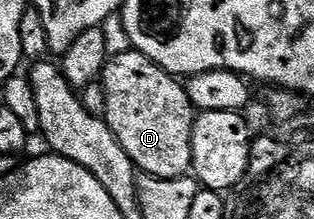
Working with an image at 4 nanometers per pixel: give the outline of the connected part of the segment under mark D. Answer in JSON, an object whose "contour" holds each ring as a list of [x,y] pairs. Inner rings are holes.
{"contour":[[[136,50],[108,57],[103,73],[106,114],[104,121],[117,141],[133,159],[133,167],[144,175],[174,180],[193,167],[193,121],[195,109],[186,85],[171,72],[165,72],[151,58]]]}

